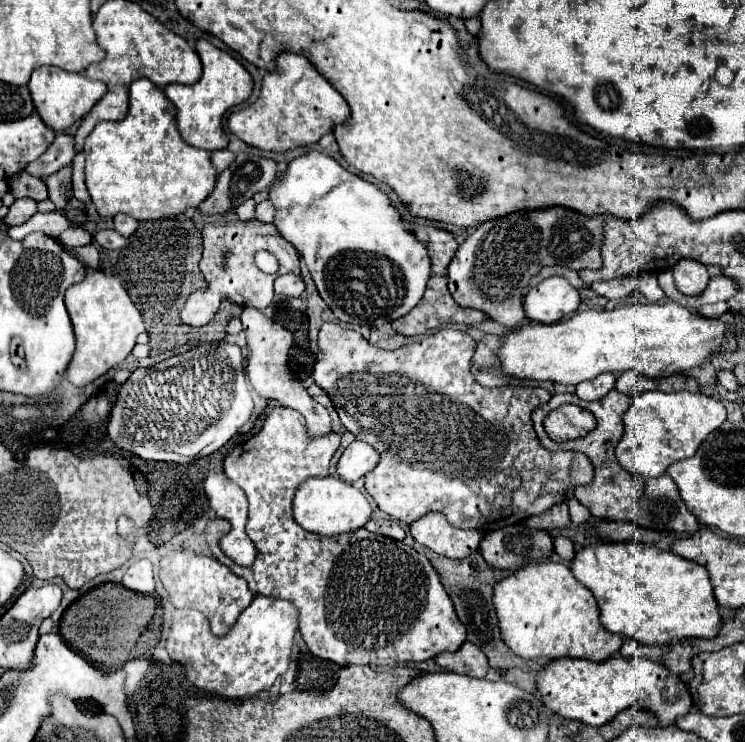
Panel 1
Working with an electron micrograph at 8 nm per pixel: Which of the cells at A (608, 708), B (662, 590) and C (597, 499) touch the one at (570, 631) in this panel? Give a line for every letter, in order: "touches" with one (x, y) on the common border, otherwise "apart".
A: touches (583, 658)
B: touches (595, 603)
C: apart

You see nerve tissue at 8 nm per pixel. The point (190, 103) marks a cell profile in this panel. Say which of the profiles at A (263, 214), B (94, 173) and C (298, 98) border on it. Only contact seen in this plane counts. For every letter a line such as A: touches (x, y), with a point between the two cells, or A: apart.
A: apart
B: touches (177, 126)
C: touches (225, 127)

